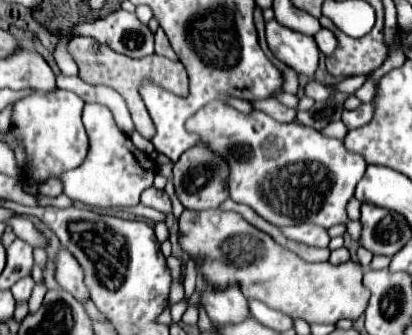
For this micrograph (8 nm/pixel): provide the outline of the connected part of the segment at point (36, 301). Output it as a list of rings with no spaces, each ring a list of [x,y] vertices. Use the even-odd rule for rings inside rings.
[[[36,284],[34,292],[32,292],[32,298],[30,298],[30,302],[28,302],[28,308],[30,308],[30,312],[36,312],[36,310],[42,306],[44,294],[46,294],[46,286],[44,286],[44,284]]]

